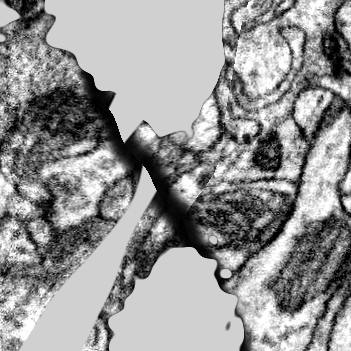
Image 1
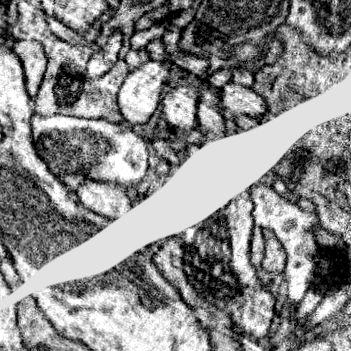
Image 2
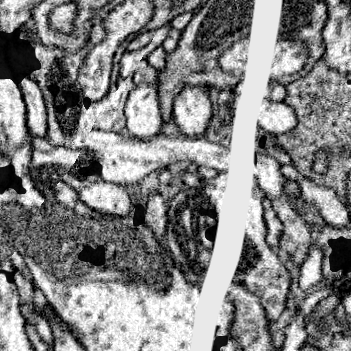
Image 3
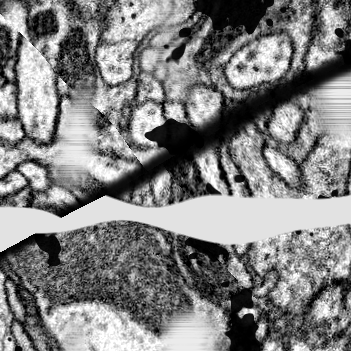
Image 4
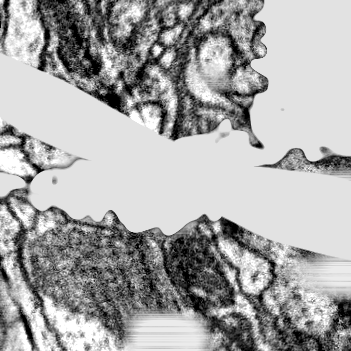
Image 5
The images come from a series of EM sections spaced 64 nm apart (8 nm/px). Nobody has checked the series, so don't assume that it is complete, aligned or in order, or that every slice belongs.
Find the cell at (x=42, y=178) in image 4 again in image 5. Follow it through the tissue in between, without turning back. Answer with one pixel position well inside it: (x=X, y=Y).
(x=24, y=209)

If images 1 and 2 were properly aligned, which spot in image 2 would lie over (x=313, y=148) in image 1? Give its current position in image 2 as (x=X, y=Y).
(x=25, y=90)

